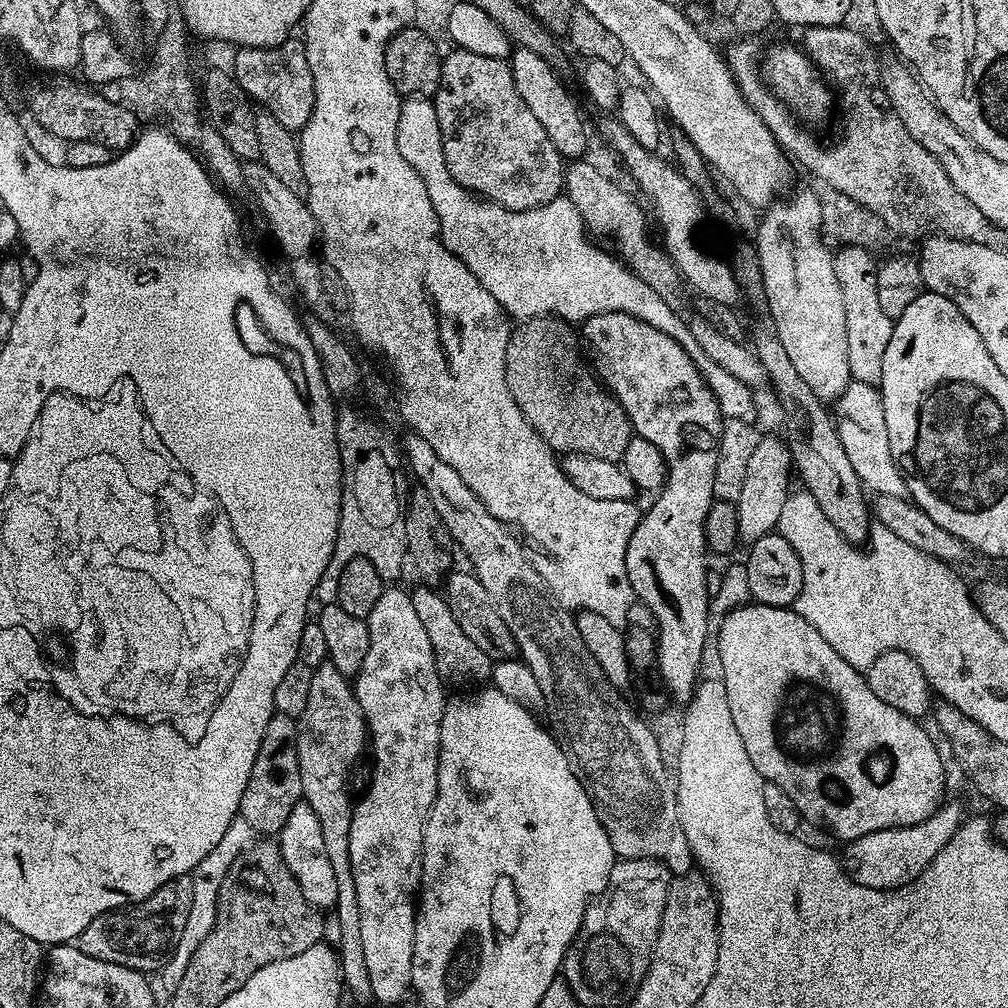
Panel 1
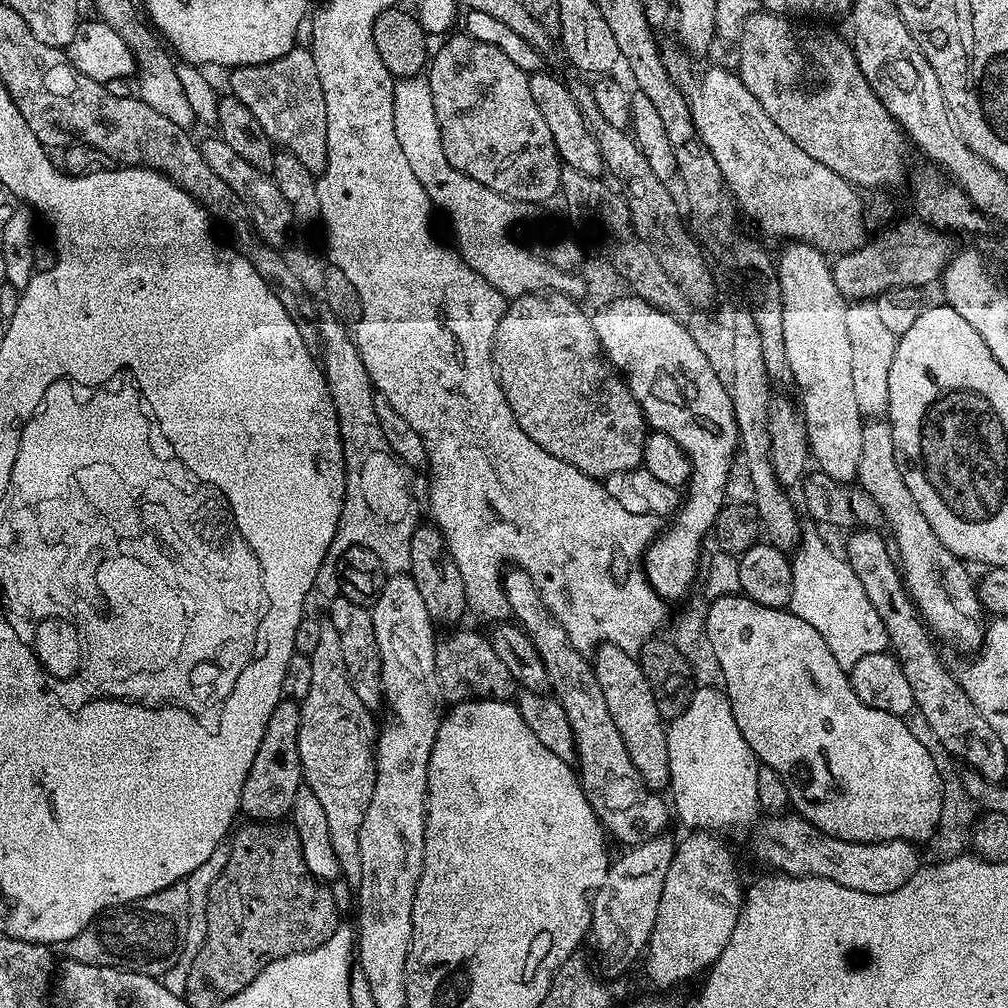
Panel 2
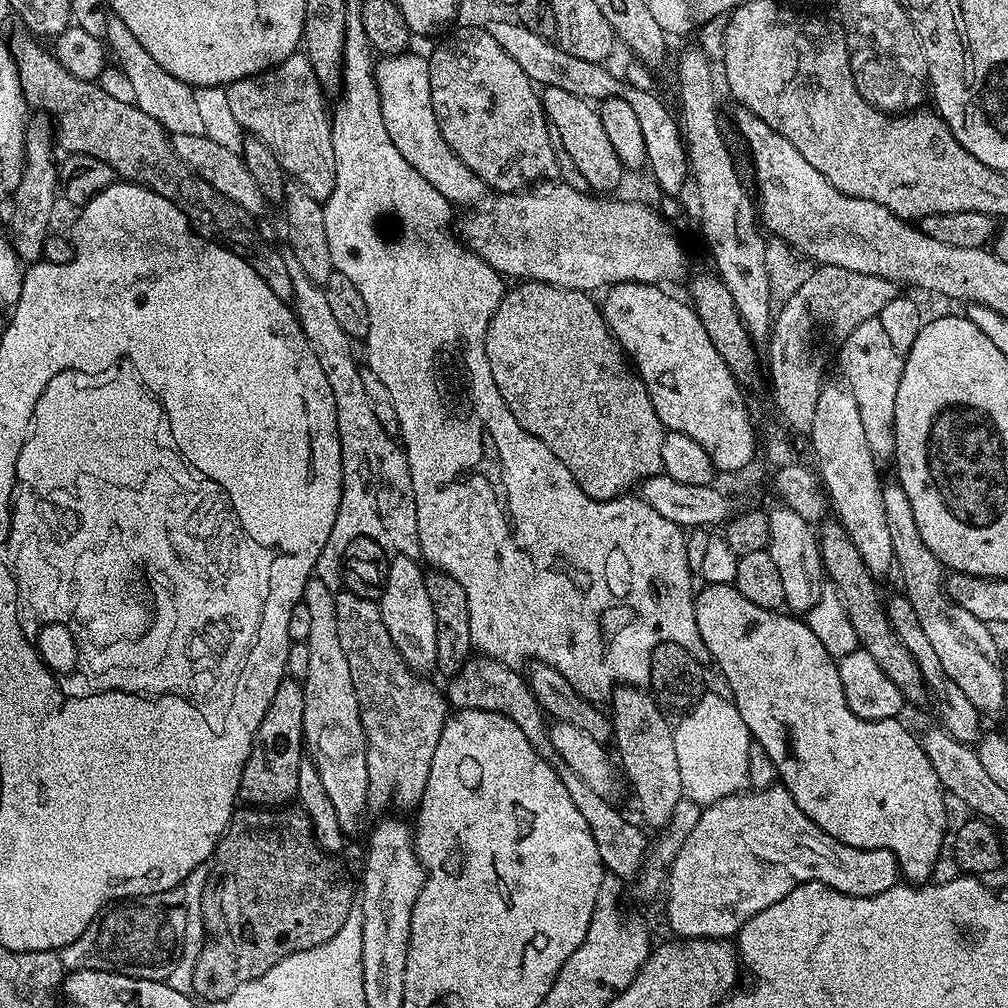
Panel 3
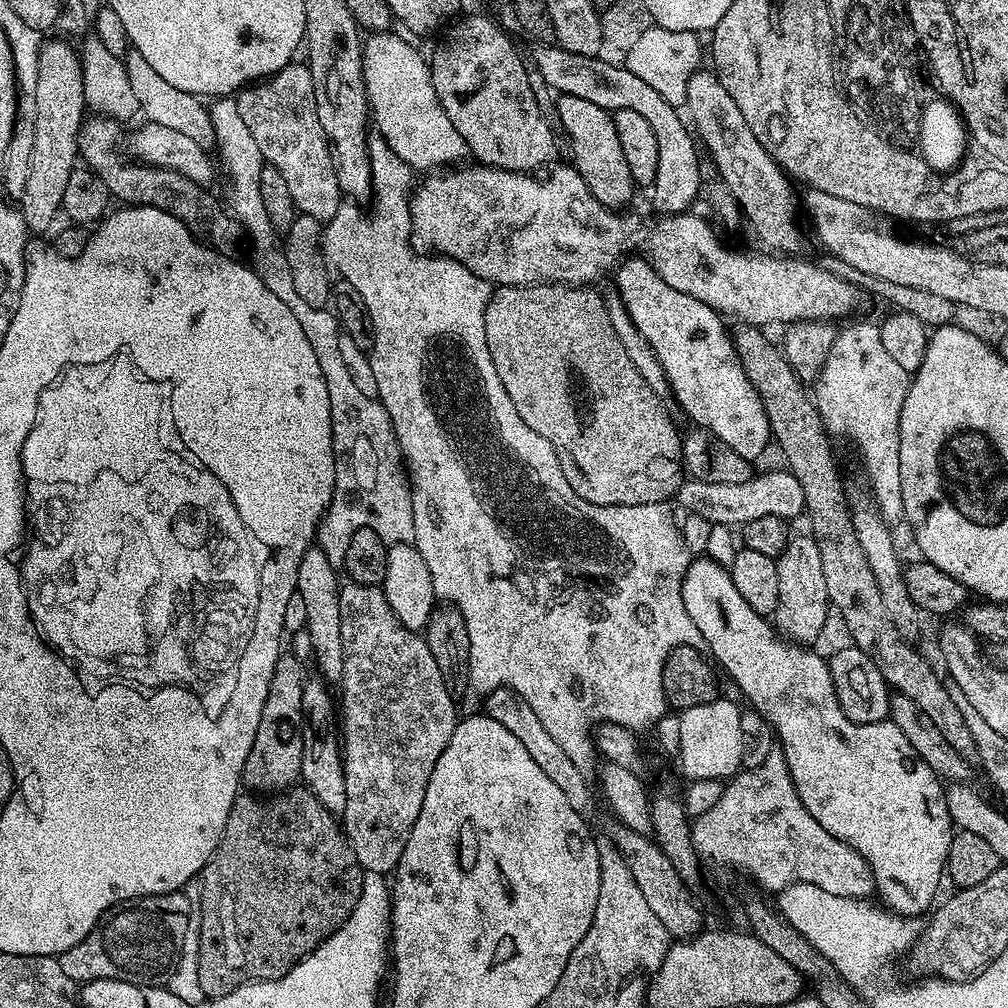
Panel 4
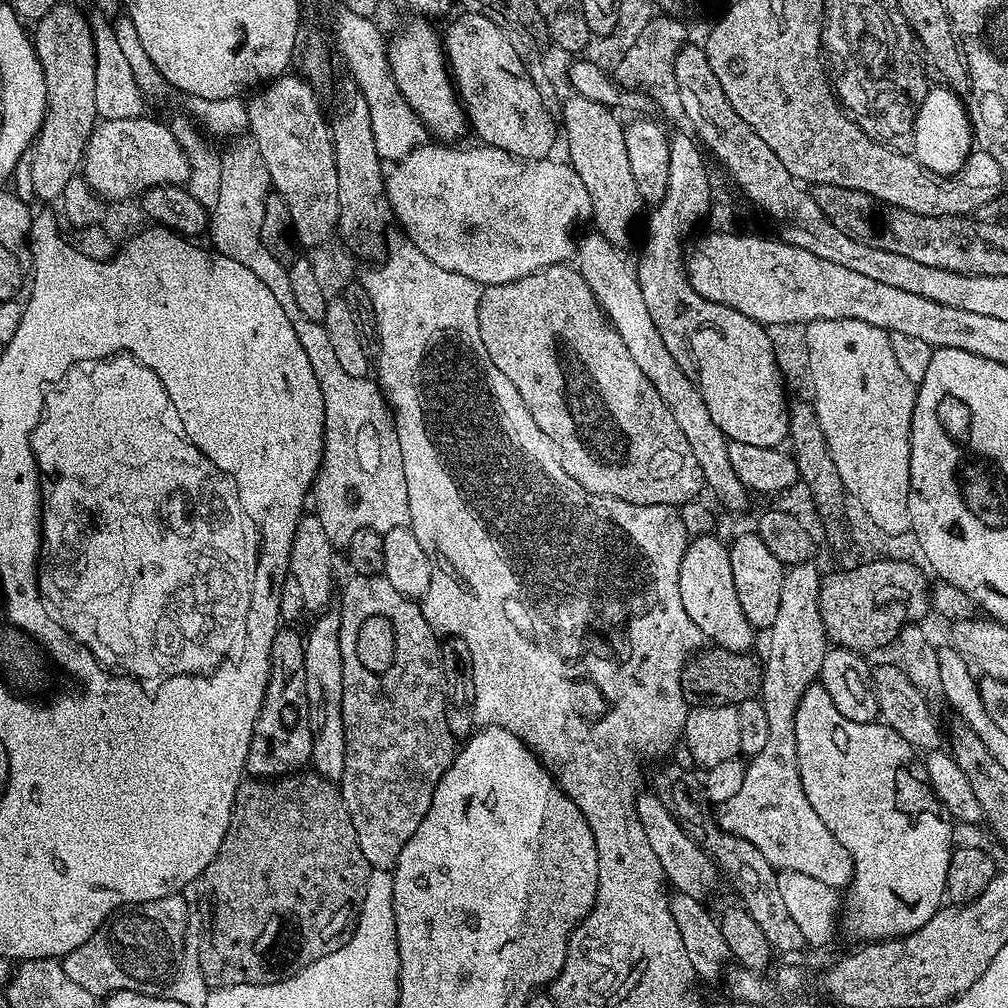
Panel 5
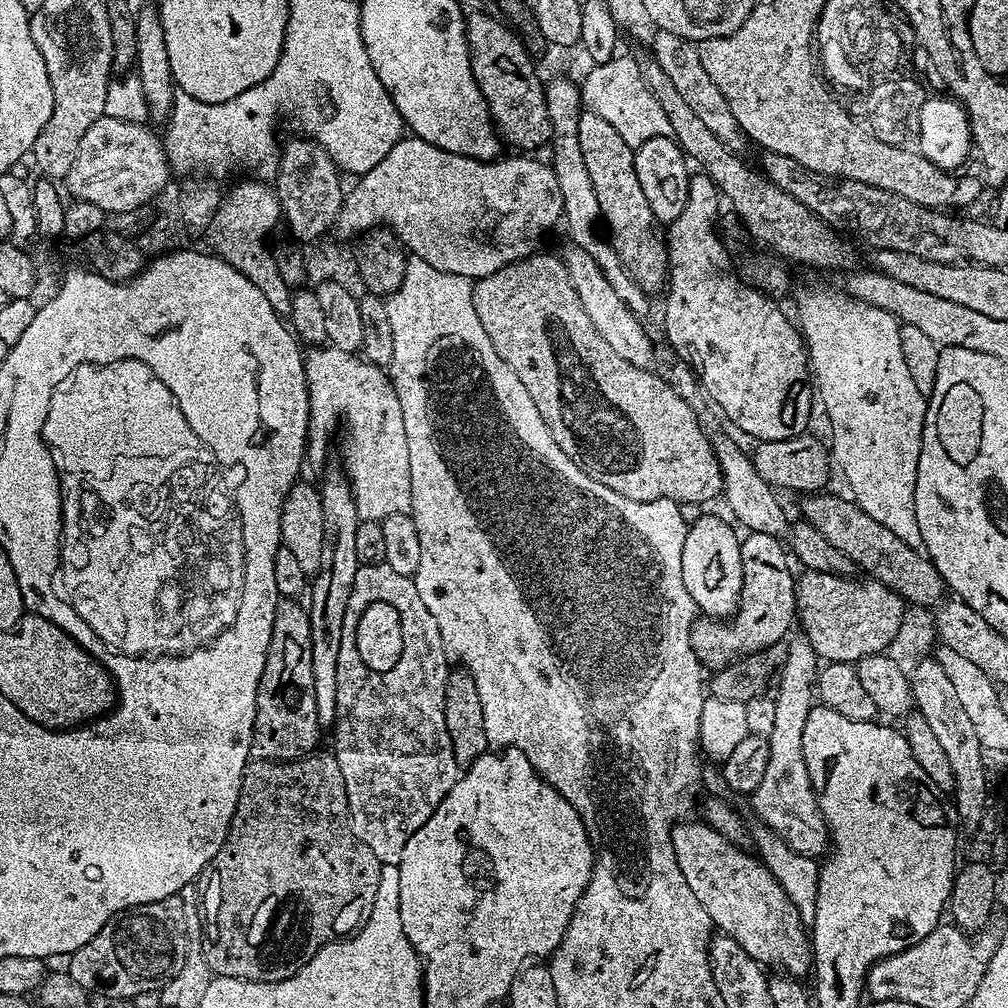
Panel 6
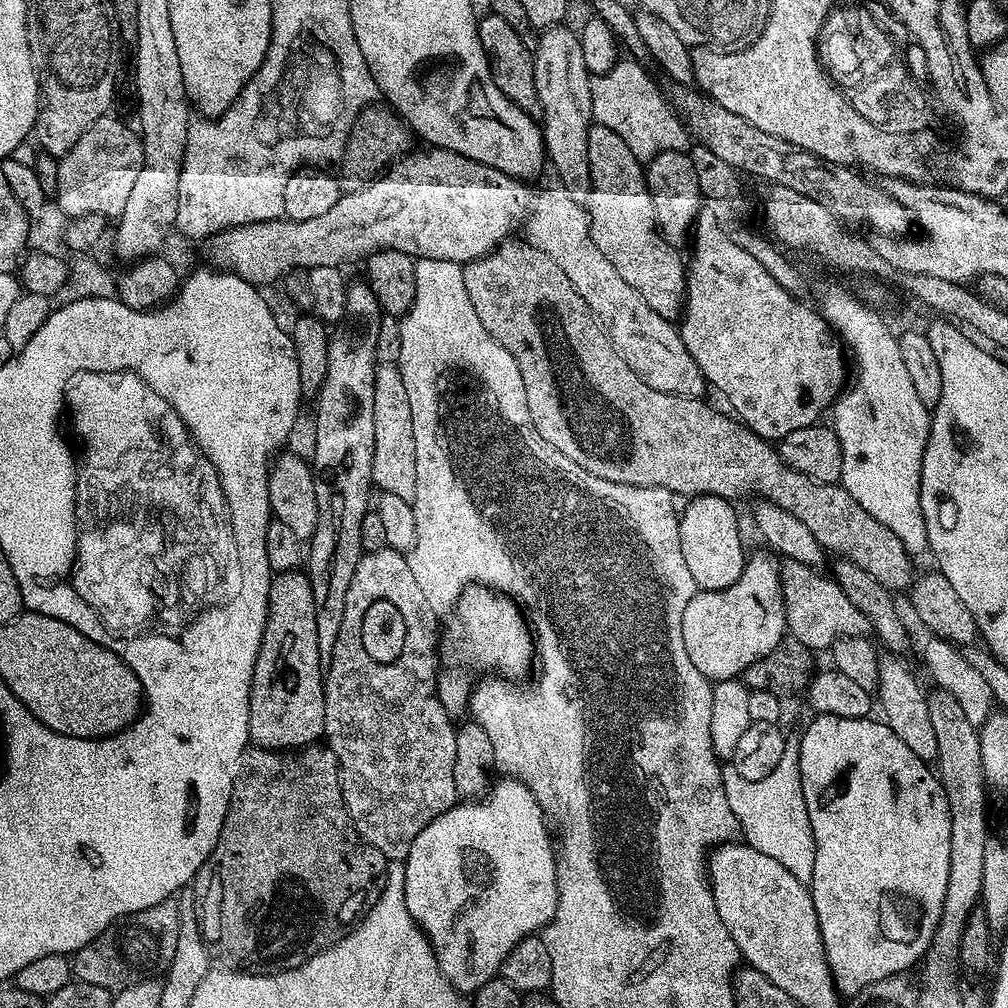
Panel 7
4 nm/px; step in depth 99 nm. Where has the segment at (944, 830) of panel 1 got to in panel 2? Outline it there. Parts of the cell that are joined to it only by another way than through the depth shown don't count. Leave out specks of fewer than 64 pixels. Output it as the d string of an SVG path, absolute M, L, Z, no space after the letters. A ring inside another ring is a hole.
M799 814L770 816L756 832L756 856L769 864L769 869L786 876L821 876L838 882L850 890L862 890L866 894L890 894L898 886L906 886L910 878L922 867L922 859L916 853L917 845L911 840L880 840L876 844L851 844L848 840L839 840L820 832L808 820Z

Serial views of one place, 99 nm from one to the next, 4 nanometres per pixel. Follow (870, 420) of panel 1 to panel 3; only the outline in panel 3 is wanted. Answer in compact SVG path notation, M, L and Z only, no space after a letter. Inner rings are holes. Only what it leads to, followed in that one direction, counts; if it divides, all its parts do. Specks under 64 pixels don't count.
M899 482L885 483L882 490L882 506L886 506L886 522L890 526L890 538L894 542L894 554L896 555L895 567L900 568L900 576L904 579L903 595L907 596L910 606L914 606L914 614L918 614L918 622L922 622L922 630L926 634L926 639L930 641L931 648L937 652L938 659L942 662L942 667L946 669L946 674L958 682L958 687L980 713L1000 712L1004 708L1004 672L1000 669L1000 648L996 645L996 640L992 637L993 629L989 625L982 623L970 610L962 610L955 600L948 595L946 587L946 569L940 563L939 558L922 542L918 534L918 522L914 522L914 510L910 506L910 498L902 490Z

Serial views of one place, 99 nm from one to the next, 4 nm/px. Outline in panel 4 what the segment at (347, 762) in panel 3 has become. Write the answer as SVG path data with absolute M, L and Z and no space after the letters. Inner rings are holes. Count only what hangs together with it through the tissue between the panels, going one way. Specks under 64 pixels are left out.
M311 546L302 554L298 565L298 582L296 595L302 598L306 605L306 628L312 643L314 664L320 667L319 675L328 682L339 682L342 678L342 610L340 609L340 590L342 580L339 580L338 569L330 566L326 554L318 546Z

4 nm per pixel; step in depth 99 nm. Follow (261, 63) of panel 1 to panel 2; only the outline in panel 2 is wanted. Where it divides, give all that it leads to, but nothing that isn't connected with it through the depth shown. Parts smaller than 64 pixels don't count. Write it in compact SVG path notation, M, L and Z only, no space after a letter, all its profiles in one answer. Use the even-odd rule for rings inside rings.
M297 46L288 51L285 56L278 58L274 62L266 62L265 64L251 64L250 66L242 66L241 68L231 69L227 73L228 84L231 95L238 98L238 102L242 102L242 106L246 106L246 110L250 110L250 114L254 114L254 118L258 118L258 123L262 125L262 130L266 130L268 139L272 141L277 149L294 154L294 158L298 158L298 162L302 162L302 166L306 166L314 174L323 172L324 167L328 165L328 147L326 146L326 98L322 94L322 82L318 82L318 66L314 66L314 58L312 57L312 49L308 46Z

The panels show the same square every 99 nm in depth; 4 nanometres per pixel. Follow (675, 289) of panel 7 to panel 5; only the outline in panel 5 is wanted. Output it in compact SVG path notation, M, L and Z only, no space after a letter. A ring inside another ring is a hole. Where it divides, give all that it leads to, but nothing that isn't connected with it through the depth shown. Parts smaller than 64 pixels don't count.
M569 95L562 110L562 136L568 139L567 163L582 178L586 194L590 194L592 214L590 217L595 231L617 246L624 246L636 219L640 216L642 201L638 186L634 183L634 173L630 170L630 158L626 155L625 125L613 109L602 102L593 102L585 96Z

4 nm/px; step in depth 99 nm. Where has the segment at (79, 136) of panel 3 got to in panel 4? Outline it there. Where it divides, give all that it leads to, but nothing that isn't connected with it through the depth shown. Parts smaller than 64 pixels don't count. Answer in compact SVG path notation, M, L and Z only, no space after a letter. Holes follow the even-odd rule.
M101 114L89 115L80 128L80 156L83 163L93 172L96 172L98 178L102 178L102 182L106 182L106 186L111 190L113 197L117 201L120 200L119 203L124 206L150 206L158 210L166 210L166 214L174 214L174 218L178 218L178 222L185 224L200 243L208 245L209 248L215 248L221 256L235 257L236 251L240 248L240 240L245 239L245 234L244 227L232 215L231 211L225 205L224 208L220 205L220 200L214 193L208 192L212 190L182 174L171 172L165 168L153 168L139 162L124 164L126 152L122 147L122 136L120 140L120 128L122 128L121 121Z

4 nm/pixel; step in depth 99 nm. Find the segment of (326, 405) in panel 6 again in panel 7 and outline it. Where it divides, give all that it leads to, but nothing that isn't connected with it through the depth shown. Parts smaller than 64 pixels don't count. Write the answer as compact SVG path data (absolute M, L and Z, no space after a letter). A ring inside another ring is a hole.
M377 364L374 378L374 456L372 483L380 492L389 492L411 502L416 489L414 466L414 426L410 422L410 398L402 386L396 364Z

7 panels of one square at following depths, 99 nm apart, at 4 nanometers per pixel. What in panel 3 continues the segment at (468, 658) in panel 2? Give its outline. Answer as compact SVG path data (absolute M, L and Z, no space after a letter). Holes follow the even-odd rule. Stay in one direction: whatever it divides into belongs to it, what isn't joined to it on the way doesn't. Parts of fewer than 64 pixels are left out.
M483 654L473 655L466 661L463 668L447 681L447 703L456 710L461 708L486 710L510 718L510 722L514 722L514 726L518 726L518 730L522 730L522 734L526 734L526 738L535 746L541 756L551 757L554 751L548 742L549 725L544 724L546 713L534 698L527 679L521 673L519 676L516 672L519 671L515 667L502 664L497 660L489 660Z

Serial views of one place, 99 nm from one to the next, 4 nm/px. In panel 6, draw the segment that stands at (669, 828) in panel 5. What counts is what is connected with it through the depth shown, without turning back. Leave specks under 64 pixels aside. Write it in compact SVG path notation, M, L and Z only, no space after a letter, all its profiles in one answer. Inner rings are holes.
M688 822L673 827L672 849L686 886L694 890L694 898L710 914L713 925L723 935L734 938L762 966L781 964L787 975L797 978L804 978L807 972L809 975L813 971L809 929L768 866L751 851L722 838L710 825L684 823Z

